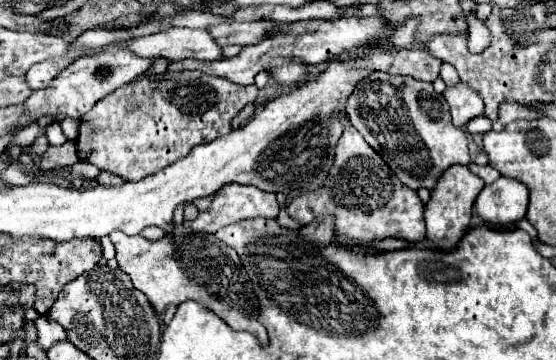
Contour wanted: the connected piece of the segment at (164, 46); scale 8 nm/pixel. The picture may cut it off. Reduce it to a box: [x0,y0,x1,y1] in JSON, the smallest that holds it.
[130,28,224,62]

